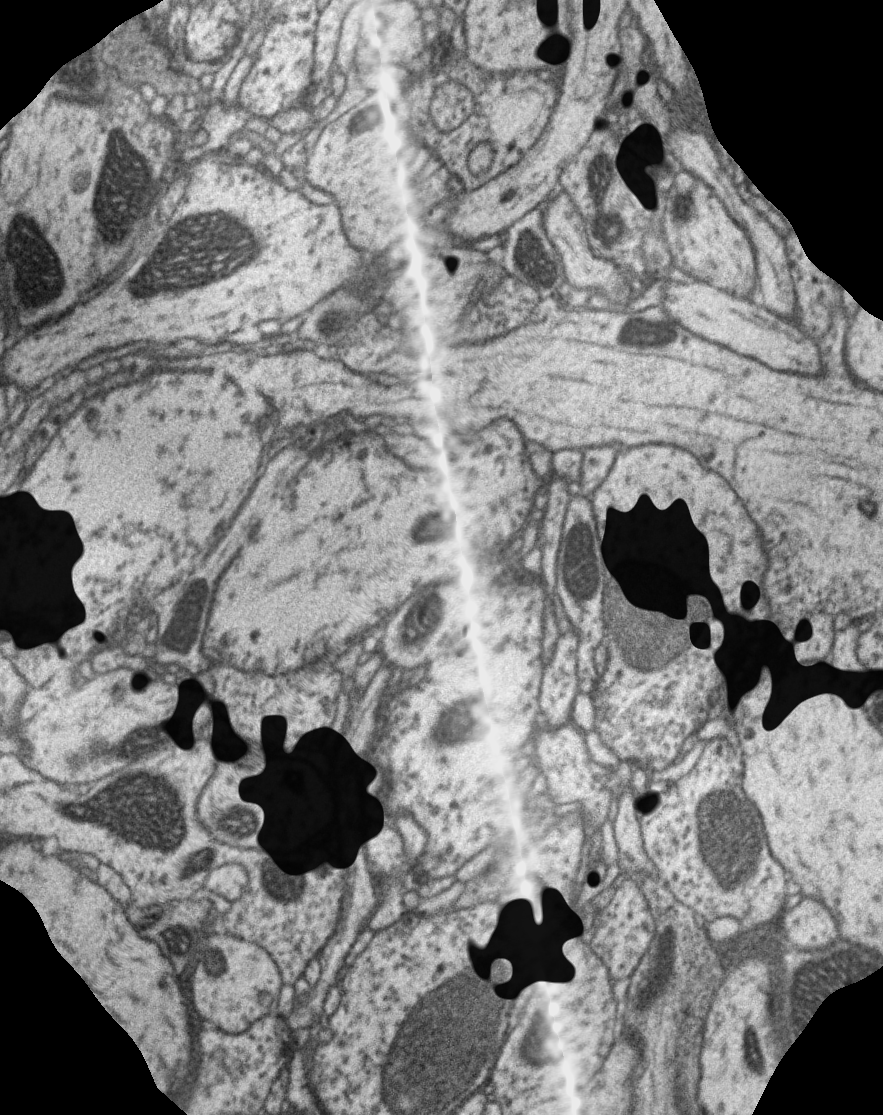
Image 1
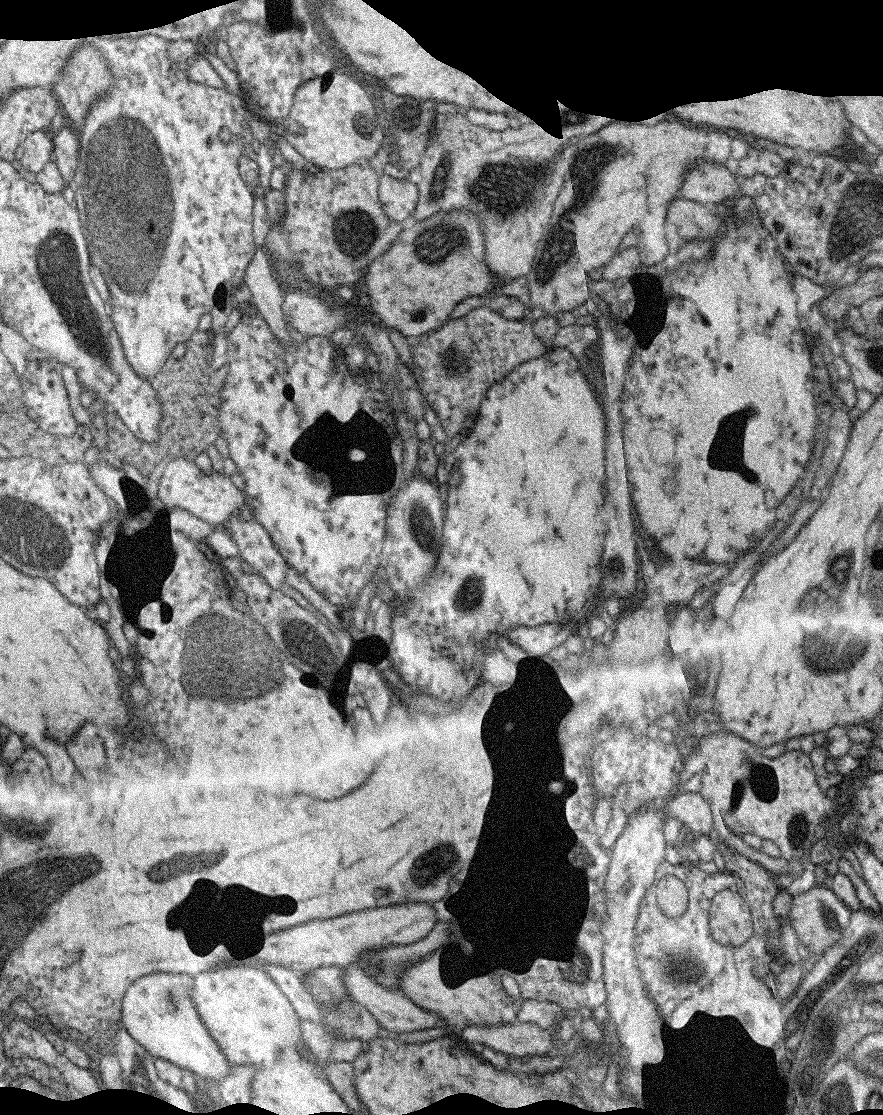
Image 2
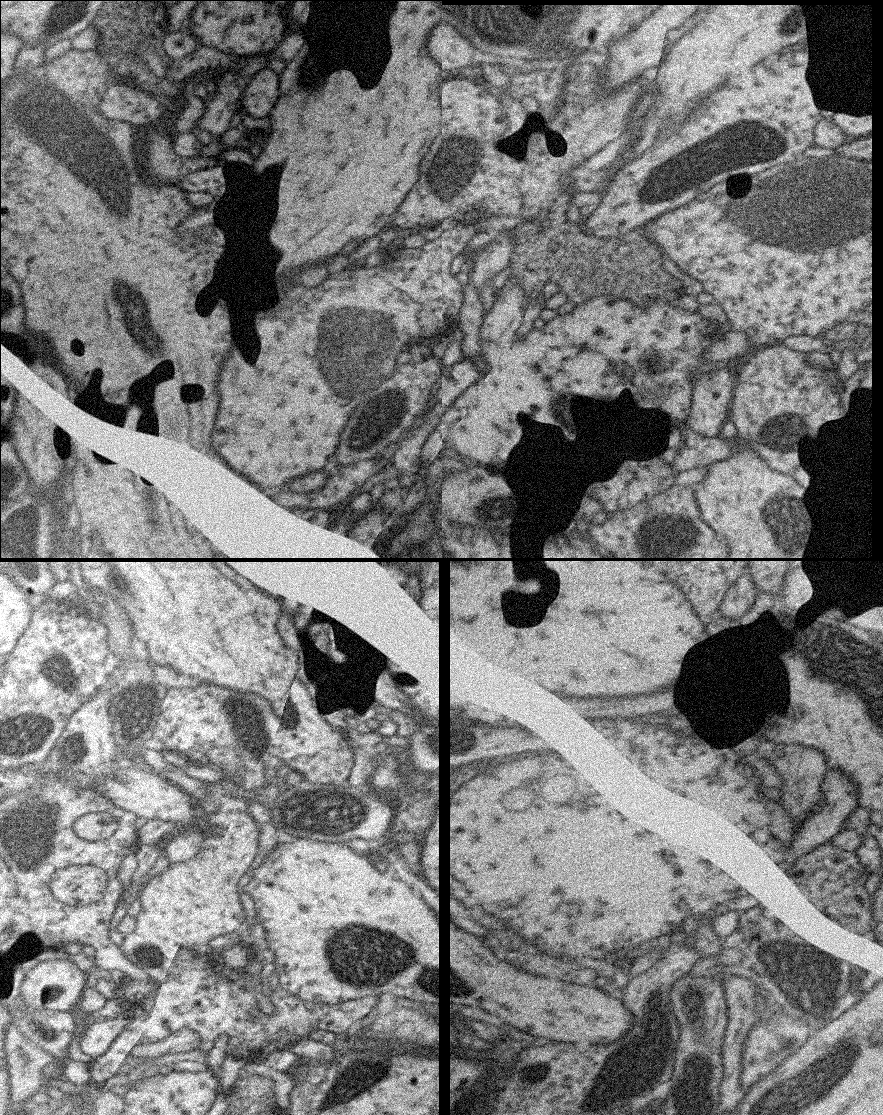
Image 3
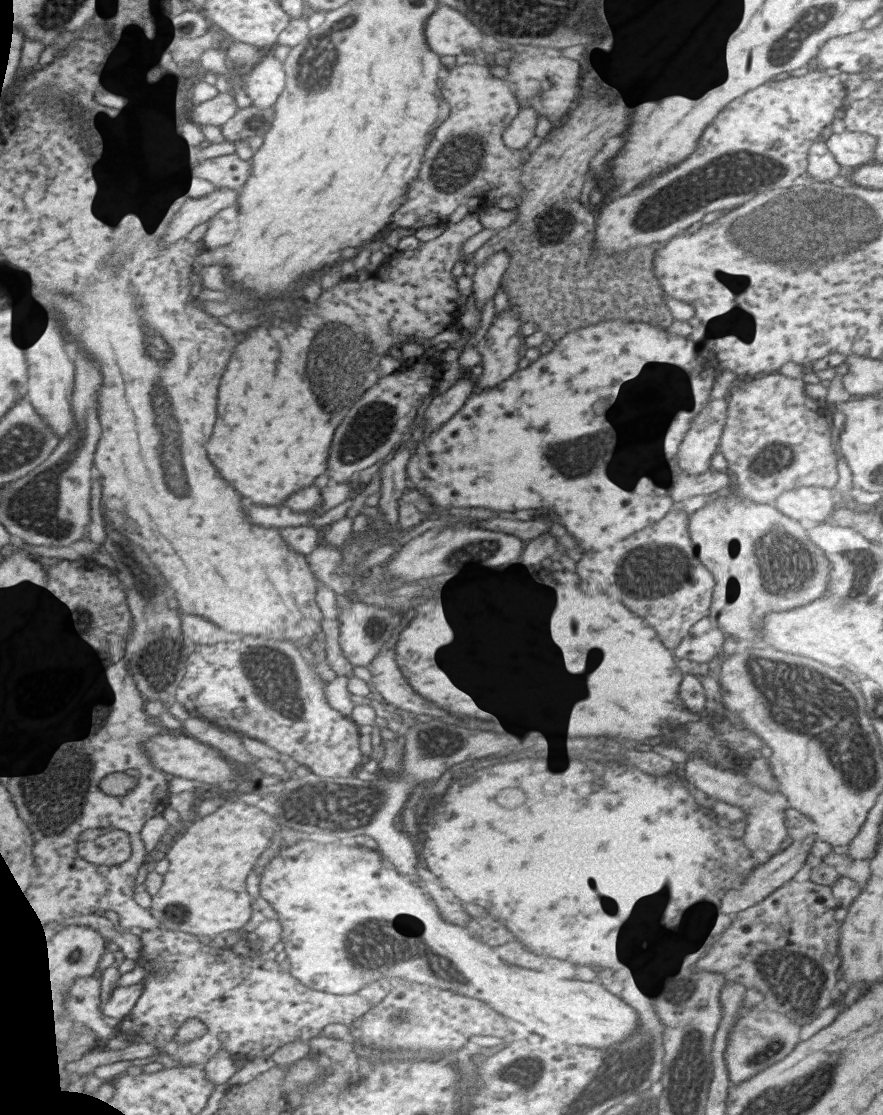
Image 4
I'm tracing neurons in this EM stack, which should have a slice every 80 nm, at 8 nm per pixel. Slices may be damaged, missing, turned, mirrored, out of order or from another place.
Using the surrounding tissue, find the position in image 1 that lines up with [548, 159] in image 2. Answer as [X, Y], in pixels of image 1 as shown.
[91, 815]

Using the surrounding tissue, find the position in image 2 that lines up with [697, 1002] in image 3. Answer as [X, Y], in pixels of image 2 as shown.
[882, 319]

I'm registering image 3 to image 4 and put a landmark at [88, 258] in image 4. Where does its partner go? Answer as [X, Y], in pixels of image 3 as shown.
[82, 271]

